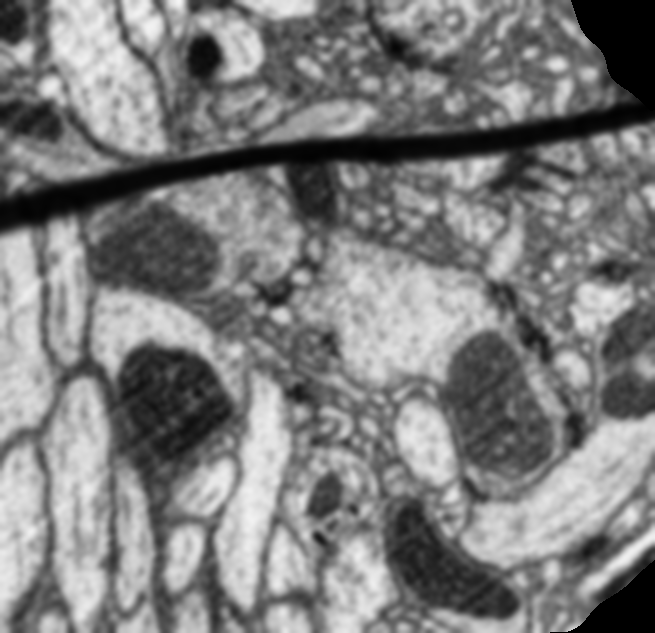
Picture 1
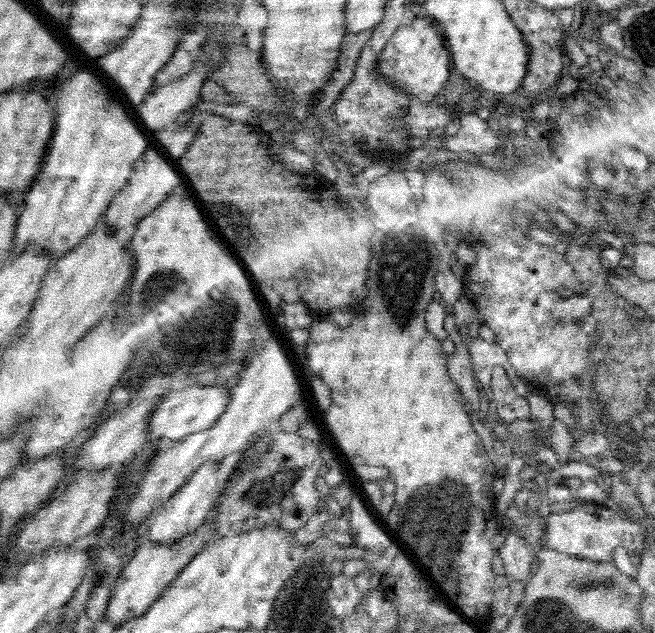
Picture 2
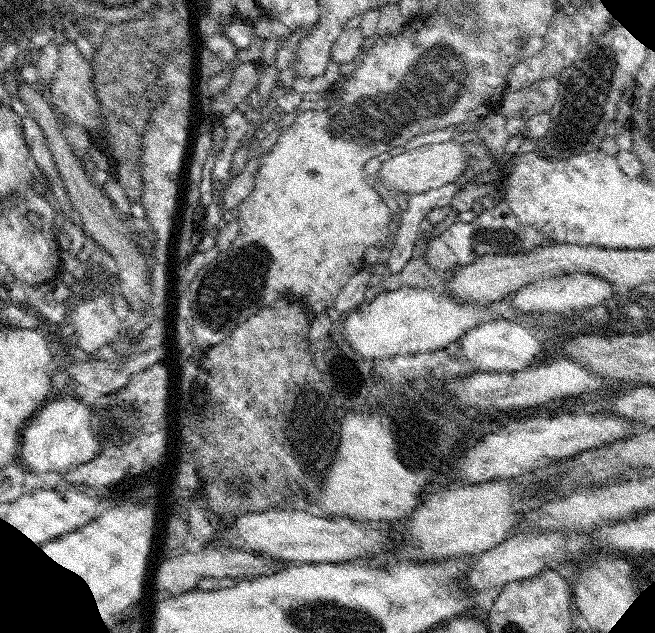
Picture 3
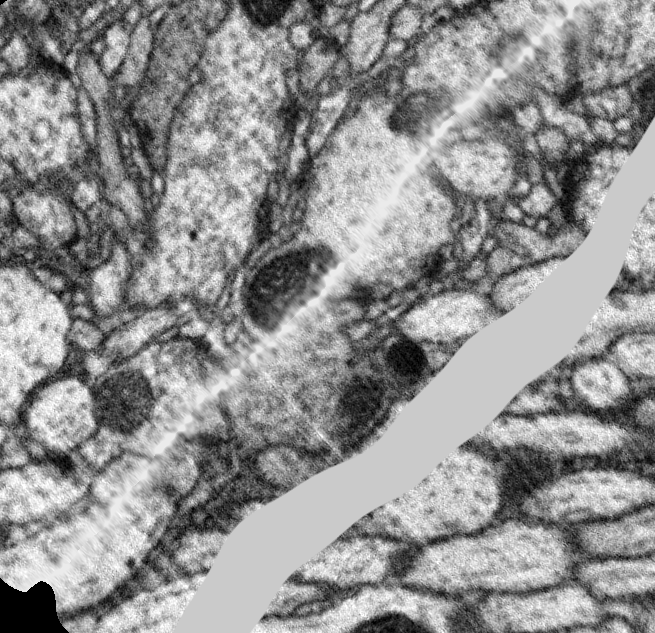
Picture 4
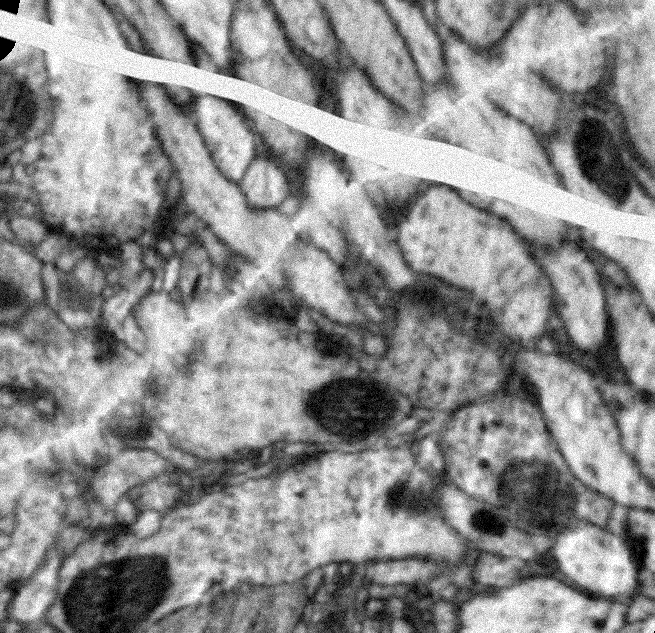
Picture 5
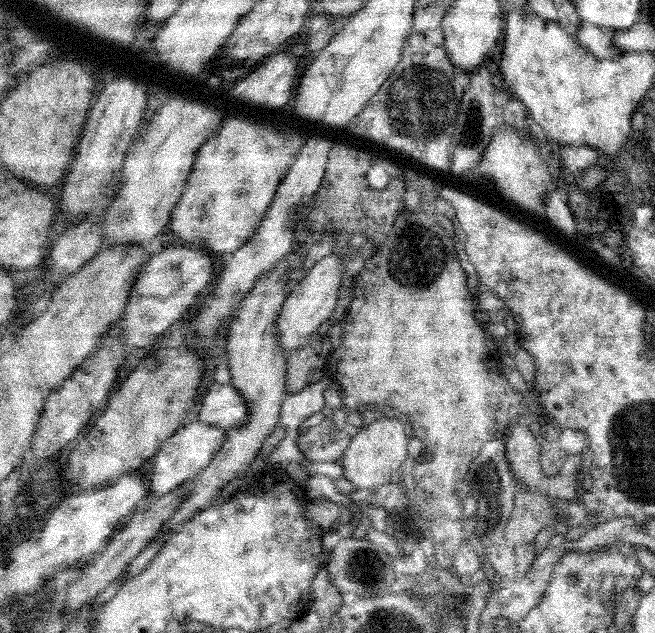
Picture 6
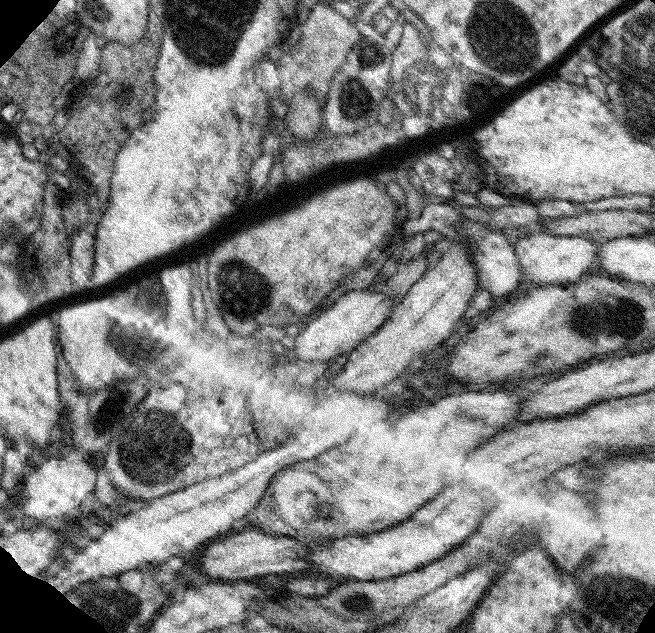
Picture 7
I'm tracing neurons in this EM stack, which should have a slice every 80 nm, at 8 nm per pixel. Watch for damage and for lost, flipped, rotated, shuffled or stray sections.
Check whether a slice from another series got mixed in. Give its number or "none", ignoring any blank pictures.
none

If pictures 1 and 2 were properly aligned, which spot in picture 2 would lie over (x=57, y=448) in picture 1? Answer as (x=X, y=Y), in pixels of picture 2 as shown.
(x=46, y=303)

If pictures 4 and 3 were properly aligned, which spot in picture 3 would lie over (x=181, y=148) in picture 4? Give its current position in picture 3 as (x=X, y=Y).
(x=146, y=168)

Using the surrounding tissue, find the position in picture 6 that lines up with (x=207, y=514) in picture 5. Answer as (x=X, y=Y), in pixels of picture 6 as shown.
(x=567, y=386)

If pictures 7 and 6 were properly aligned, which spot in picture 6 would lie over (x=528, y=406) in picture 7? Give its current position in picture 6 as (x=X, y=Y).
(x=133, y=322)

